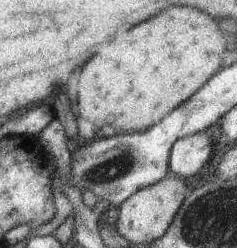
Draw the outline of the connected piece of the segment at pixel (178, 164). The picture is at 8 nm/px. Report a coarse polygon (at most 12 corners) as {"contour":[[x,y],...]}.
{"contour":[[204,131],[178,137],[168,170],[196,174],[210,158]]}

